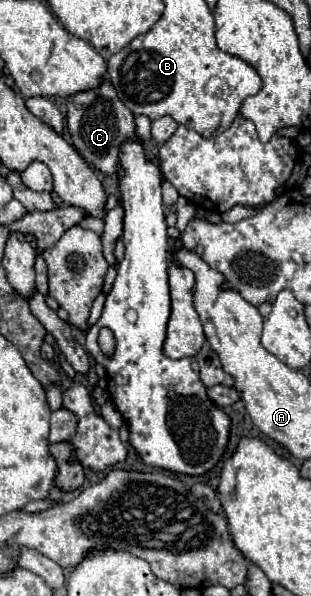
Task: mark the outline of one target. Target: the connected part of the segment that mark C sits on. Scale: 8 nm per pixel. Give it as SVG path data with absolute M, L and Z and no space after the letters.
M100 80L96 88L78 92L68 102L68 130L72 134L76 150L84 160L96 166L104 174L114 174L118 170L120 144L134 136L134 114L116 96L116 90L108 80Z

